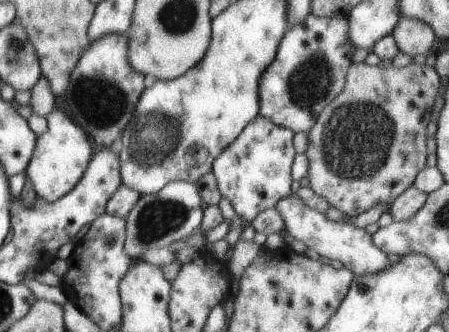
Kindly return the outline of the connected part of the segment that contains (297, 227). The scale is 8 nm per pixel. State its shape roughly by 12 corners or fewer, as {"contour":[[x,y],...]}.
{"contour":[[293,192],[274,208],[284,235],[355,276],[386,253],[363,228],[329,219]]}

